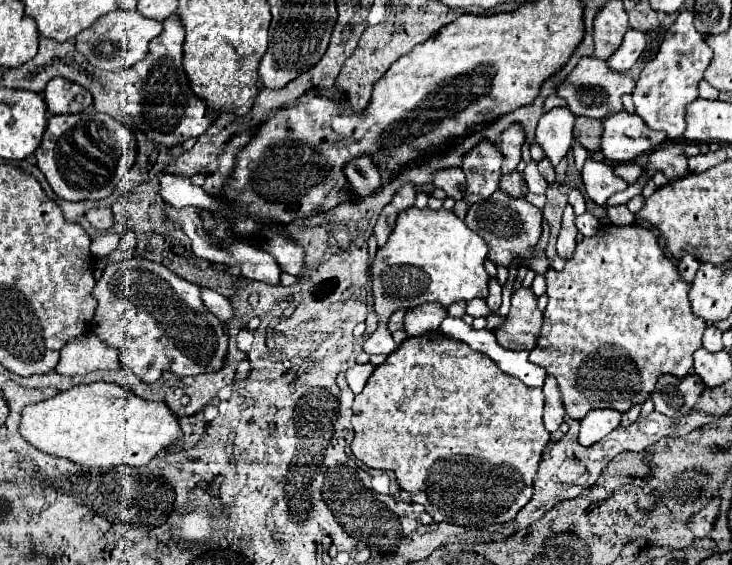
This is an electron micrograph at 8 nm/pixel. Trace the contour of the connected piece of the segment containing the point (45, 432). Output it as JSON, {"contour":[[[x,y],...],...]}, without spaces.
{"contour":[[[94,382],[94,384],[80,384],[70,390],[64,390],[44,402],[28,404],[22,410],[22,422],[20,422],[20,434],[26,442],[30,442],[40,452],[46,452],[56,458],[66,458],[80,466],[82,470],[96,468],[100,472],[106,472],[114,466],[144,466],[154,456],[158,456],[160,450],[166,450],[172,444],[178,444],[184,434],[180,428],[180,418],[170,410],[166,402],[148,402],[138,396],[134,396],[130,390],[126,390],[120,384],[108,384],[108,382]]]}

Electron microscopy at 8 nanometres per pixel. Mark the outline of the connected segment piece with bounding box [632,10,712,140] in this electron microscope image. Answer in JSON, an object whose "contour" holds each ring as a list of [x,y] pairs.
{"contour":[[[686,10],[666,32],[656,58],[646,64],[632,92],[636,114],[648,124],[648,128],[666,132],[670,140],[682,138],[686,132],[686,106],[698,98],[698,82],[702,80],[708,60],[712,60],[712,52],[704,42],[704,36],[694,28],[692,12]]]}

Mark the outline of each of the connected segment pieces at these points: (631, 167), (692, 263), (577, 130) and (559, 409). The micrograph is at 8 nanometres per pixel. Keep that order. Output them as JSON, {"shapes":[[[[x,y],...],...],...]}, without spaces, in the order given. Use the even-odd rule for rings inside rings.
{"shapes":[[[[622,162],[622,164],[616,164],[612,170],[614,170],[620,178],[624,178],[628,184],[634,184],[634,182],[638,180],[638,176],[642,174],[640,164],[636,164],[636,162]]],[[[682,256],[682,260],[676,260],[676,266],[678,266],[678,272],[680,272],[682,280],[684,280],[686,284],[692,284],[694,274],[696,274],[698,268],[700,268],[700,262],[694,260],[694,256]]],[[[578,116],[576,122],[574,122],[574,138],[576,138],[586,150],[590,150],[590,152],[600,150],[602,128],[604,128],[604,120]]],[[[546,376],[546,382],[544,382],[542,390],[544,390],[544,396],[546,396],[544,426],[546,426],[548,432],[554,432],[564,422],[564,406],[562,406],[562,398],[560,398],[558,384],[556,384],[554,376]]]]}

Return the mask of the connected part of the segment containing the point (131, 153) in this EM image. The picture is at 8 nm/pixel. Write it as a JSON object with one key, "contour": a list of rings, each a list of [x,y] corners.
{"contour":[[[92,110],[68,116],[58,114],[48,120],[40,148],[34,156],[36,166],[58,198],[70,202],[102,200],[112,194],[120,178],[134,166],[136,140],[124,124],[108,114],[96,114]]]}

